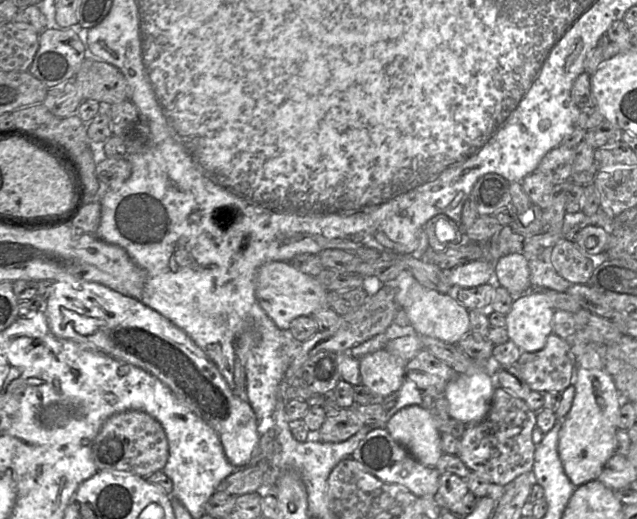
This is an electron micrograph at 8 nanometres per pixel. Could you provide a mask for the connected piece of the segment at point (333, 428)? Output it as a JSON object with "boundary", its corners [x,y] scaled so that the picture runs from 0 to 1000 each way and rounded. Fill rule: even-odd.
{"boundary":[[[535,788],[529,798],[512,803],[501,829],[501,848],[521,854],[538,852],[571,821],[554,788]]]}

